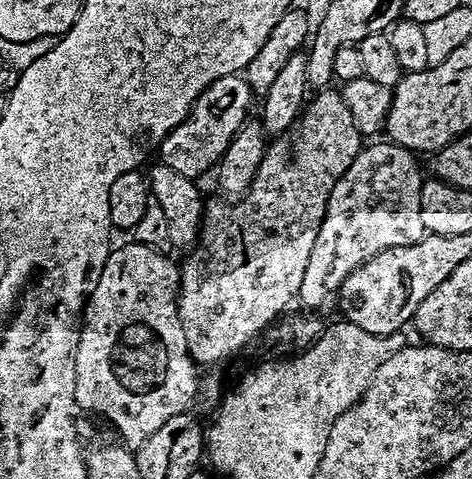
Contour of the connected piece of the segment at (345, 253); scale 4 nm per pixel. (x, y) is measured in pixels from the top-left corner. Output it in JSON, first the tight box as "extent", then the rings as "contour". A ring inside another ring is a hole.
{"extent":[298,143,425,305],"contour":[[[383,143],[361,148],[360,154],[350,163],[350,167],[334,183],[330,191],[330,199],[322,223],[318,227],[318,235],[314,239],[314,249],[310,251],[310,259],[306,263],[306,271],[302,275],[302,285],[298,294],[299,304],[312,305],[323,297],[337,292],[350,271],[357,269],[366,259],[370,259],[378,251],[390,247],[402,247],[420,240],[425,236],[422,227],[422,211],[420,210],[420,187],[422,176],[416,170],[413,150],[404,149],[400,145]]]}

